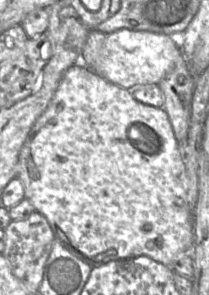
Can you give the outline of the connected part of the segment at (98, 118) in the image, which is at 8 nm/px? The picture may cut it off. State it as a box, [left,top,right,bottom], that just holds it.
[17,64,193,268]

